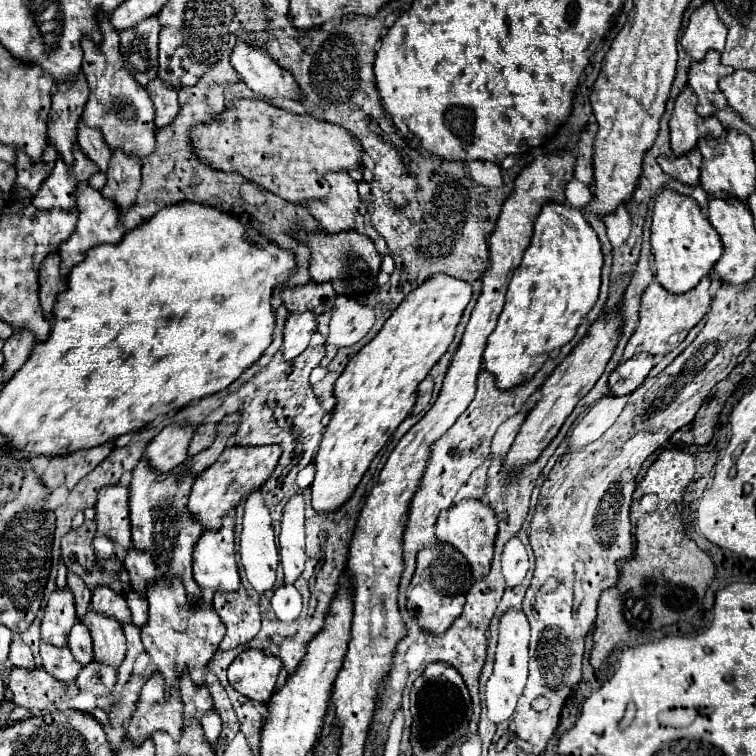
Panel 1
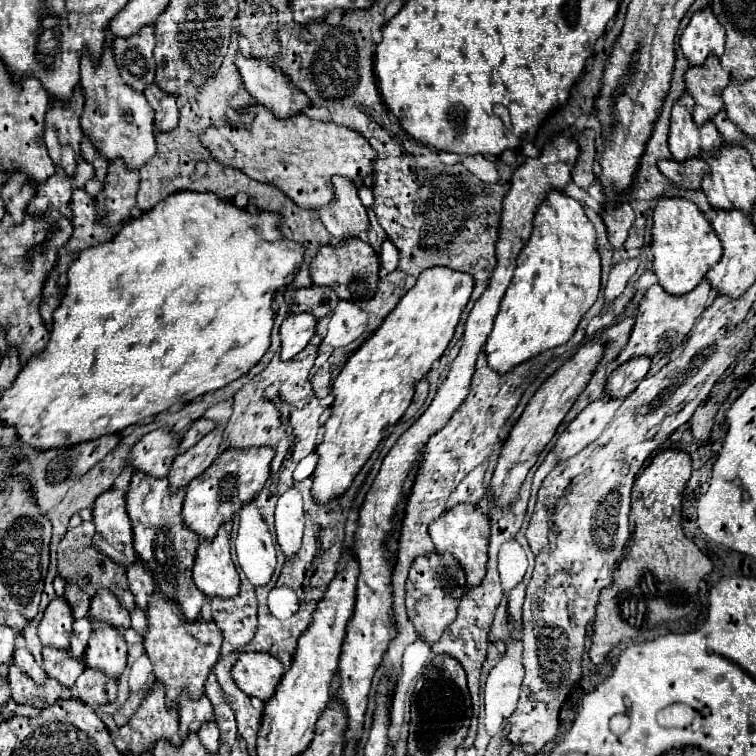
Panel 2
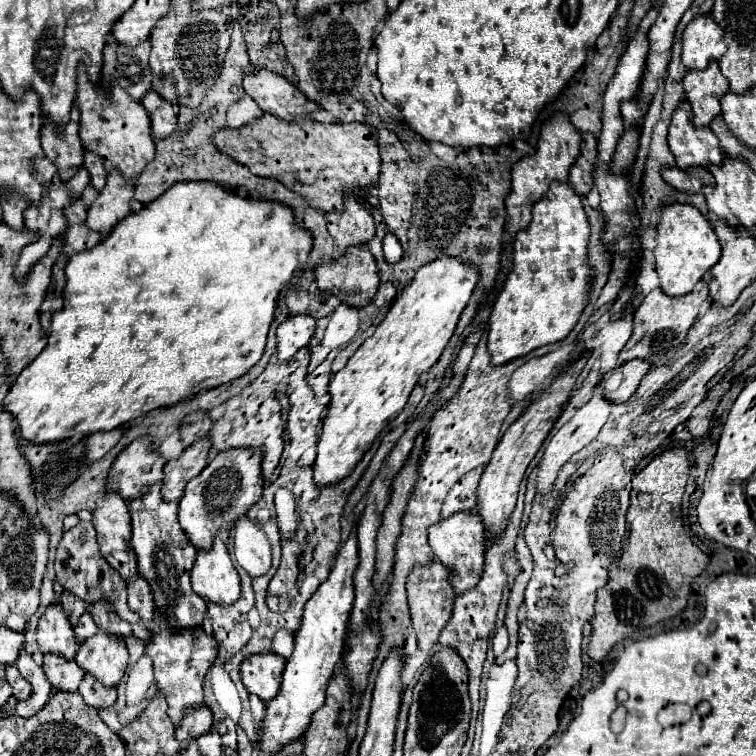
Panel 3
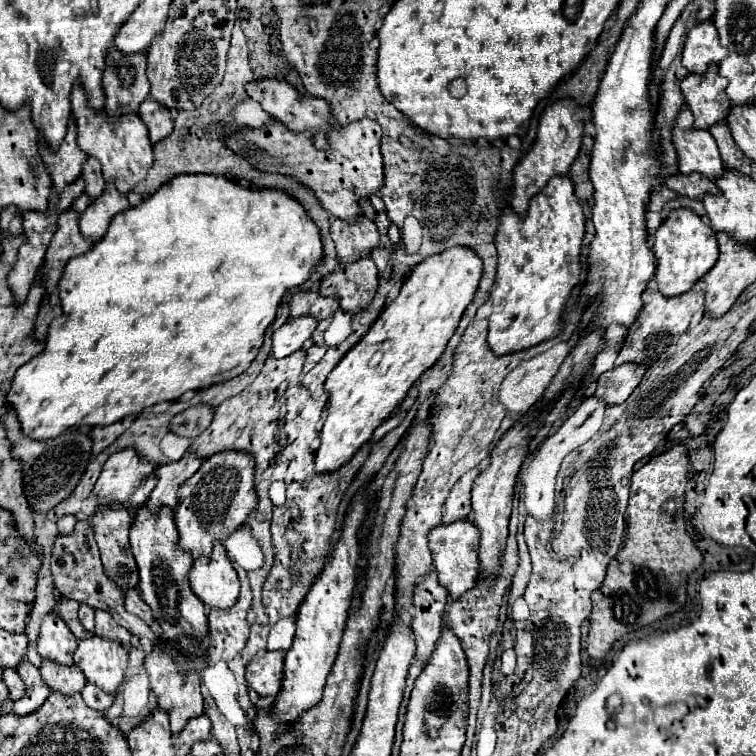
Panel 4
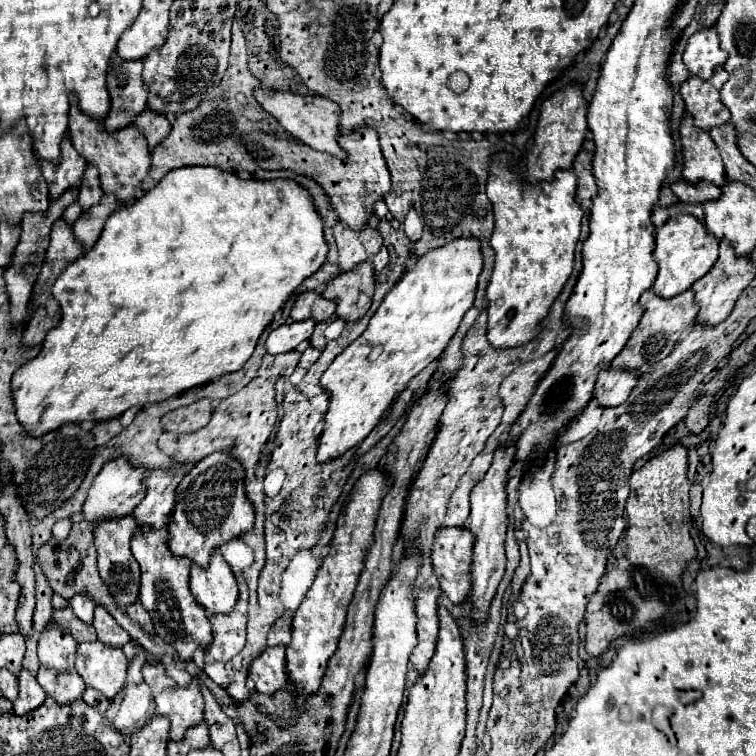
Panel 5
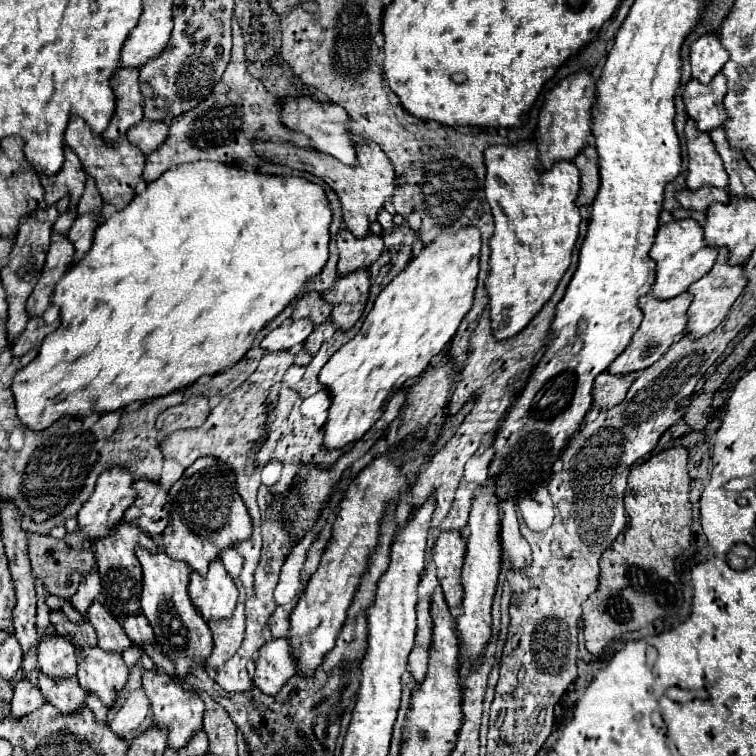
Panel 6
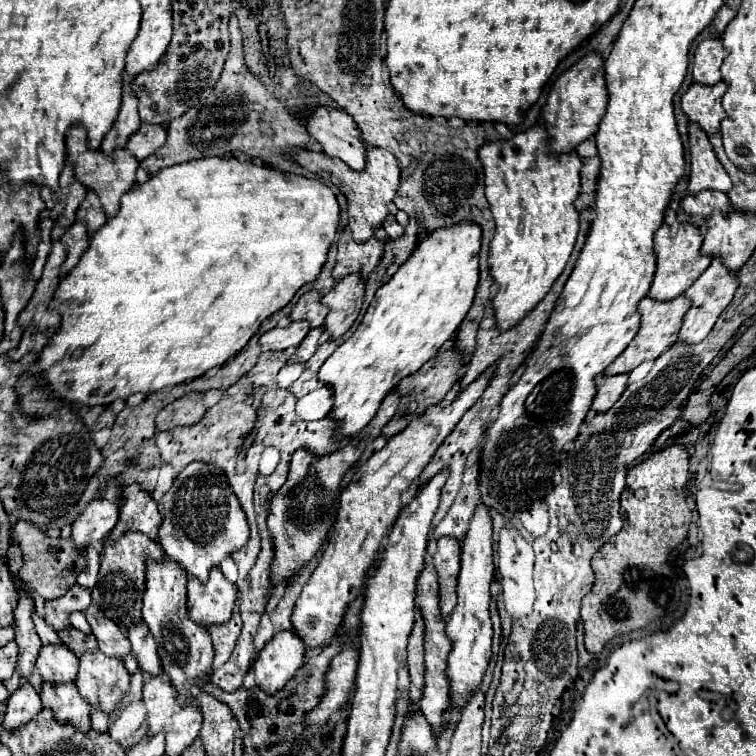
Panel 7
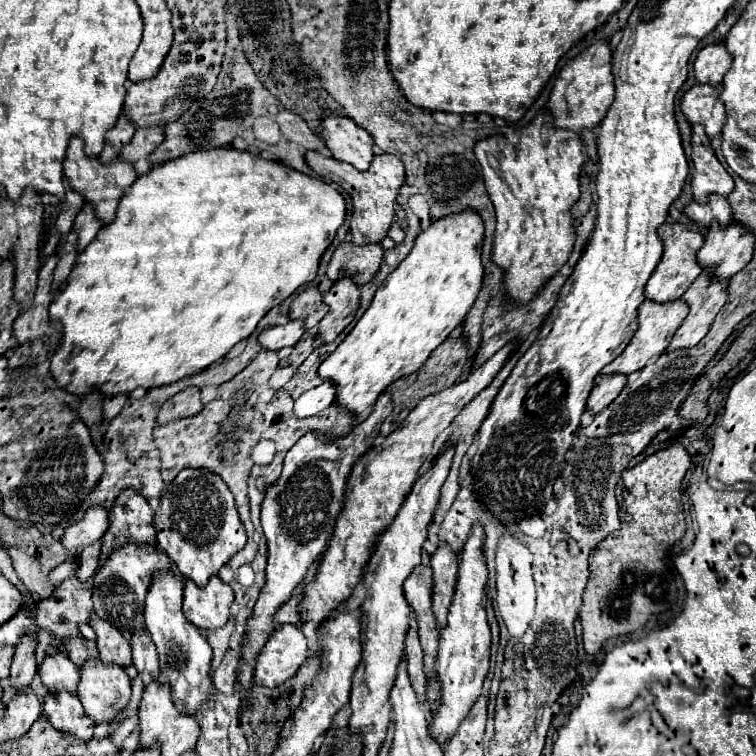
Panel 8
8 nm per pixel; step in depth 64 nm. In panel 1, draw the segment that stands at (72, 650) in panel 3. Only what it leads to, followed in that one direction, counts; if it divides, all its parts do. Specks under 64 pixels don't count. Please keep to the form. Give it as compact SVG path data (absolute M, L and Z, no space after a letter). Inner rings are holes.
M68 588L56 590L48 604L40 626L40 636L44 642L54 646L66 646L70 628L76 622L76 610L74 610L74 598Z

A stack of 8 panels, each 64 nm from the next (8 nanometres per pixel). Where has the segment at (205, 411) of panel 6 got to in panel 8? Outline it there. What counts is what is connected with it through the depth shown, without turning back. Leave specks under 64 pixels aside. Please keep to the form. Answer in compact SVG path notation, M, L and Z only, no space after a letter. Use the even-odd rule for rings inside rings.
M186 388L182 392L178 392L176 396L168 398L158 412L158 424L166 424L170 420L176 418L184 418L184 416L194 416L202 410L202 402L200 402L200 390L198 388Z

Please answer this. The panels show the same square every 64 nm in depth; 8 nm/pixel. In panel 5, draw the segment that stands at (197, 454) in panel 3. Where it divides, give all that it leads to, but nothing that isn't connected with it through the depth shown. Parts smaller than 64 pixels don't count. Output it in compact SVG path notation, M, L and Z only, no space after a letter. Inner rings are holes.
M162 470L152 474L156 474L156 482L146 488L146 496L134 508L132 518L136 518L138 524L150 530L162 530L168 524L170 512L174 508L174 490L182 480L184 472L180 476L170 476L168 472Z

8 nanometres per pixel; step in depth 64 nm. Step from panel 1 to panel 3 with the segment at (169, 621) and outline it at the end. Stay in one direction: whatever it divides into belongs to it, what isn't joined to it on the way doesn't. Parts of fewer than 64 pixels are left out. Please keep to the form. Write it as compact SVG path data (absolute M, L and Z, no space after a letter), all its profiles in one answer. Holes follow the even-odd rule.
M160 624L160 632L152 634L152 642L146 650L146 654L154 662L154 678L158 692L168 702L168 716L172 724L178 728L184 712L188 708L200 708L202 706L202 680L206 670L216 660L216 642L214 638L206 636L202 628L192 630L180 630L178 634L172 634L168 630L168 624Z

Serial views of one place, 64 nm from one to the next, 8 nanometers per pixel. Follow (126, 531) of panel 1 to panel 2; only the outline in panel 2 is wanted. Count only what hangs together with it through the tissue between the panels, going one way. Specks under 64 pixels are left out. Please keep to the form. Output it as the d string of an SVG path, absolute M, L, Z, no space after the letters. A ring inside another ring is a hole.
M106 490L96 498L92 514L98 538L122 552L122 558L112 560L122 564L124 568L132 566L136 562L136 552L132 548L132 526L126 512L126 492Z

